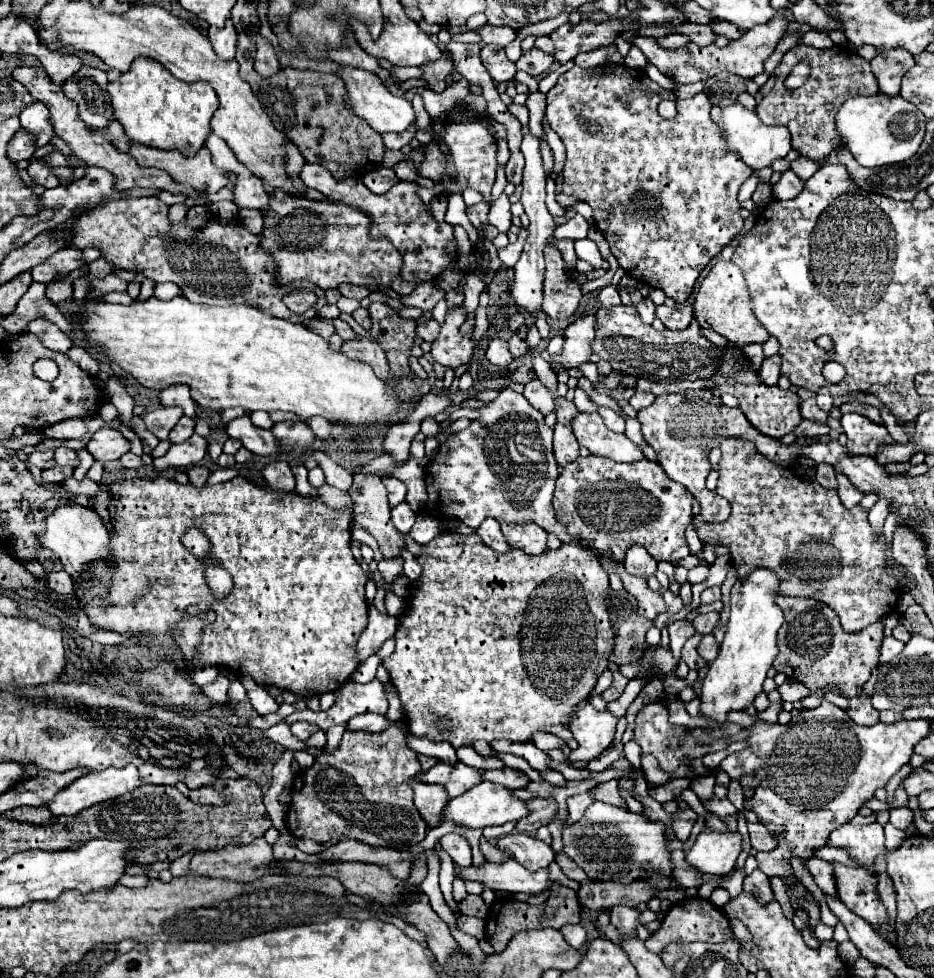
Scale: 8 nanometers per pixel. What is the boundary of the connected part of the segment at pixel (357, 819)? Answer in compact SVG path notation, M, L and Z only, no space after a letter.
M397 725L381 733L347 729L335 751L317 753L315 763L297 773L287 811L287 829L295 837L319 843L357 839L375 847L407 849L409 839L409 847L417 845L425 839L427 823L413 807L409 783L419 773L417 753L407 747L405 735Z

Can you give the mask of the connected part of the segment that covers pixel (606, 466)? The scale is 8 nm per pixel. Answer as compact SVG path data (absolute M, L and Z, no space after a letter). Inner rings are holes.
M589 455L567 463L557 479L553 507L567 531L589 547L623 561L633 543L641 543L655 561L675 563L689 555L685 527L691 521L689 491L671 481L661 465L641 459L637 463L613 463Z

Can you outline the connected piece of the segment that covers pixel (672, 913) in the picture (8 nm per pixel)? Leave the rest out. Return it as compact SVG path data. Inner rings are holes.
M687 897L687 899L683 899L683 901L679 901L679 903L675 903L669 911L667 911L667 915L665 915L665 919L663 919L663 923L661 923L661 927L645 941L645 947L649 949L649 951L653 951L653 953L661 953L663 951L663 947L665 945L669 945L669 943L673 943L673 941L707 941L707 943L723 943L723 941L727 941L727 939L731 939L733 937L733 931L731 931L731 927L729 927L729 919L727 919L727 915L719 909L719 907L715 907L711 901L705 901L705 899L699 899L699 897Z

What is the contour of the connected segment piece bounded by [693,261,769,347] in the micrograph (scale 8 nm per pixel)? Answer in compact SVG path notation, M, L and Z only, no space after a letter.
M719 261L717 265L713 265L709 275L699 285L693 309L695 309L695 319L697 319L699 327L711 329L711 331L727 337L737 347L743 347L749 343L765 343L769 339L769 333L759 325L759 321L755 319L753 311L751 311L743 273L731 261Z

